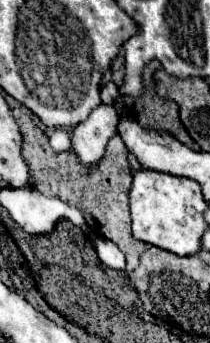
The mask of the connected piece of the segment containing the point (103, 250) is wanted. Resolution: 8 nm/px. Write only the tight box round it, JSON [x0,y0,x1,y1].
[94,237,124,271]

